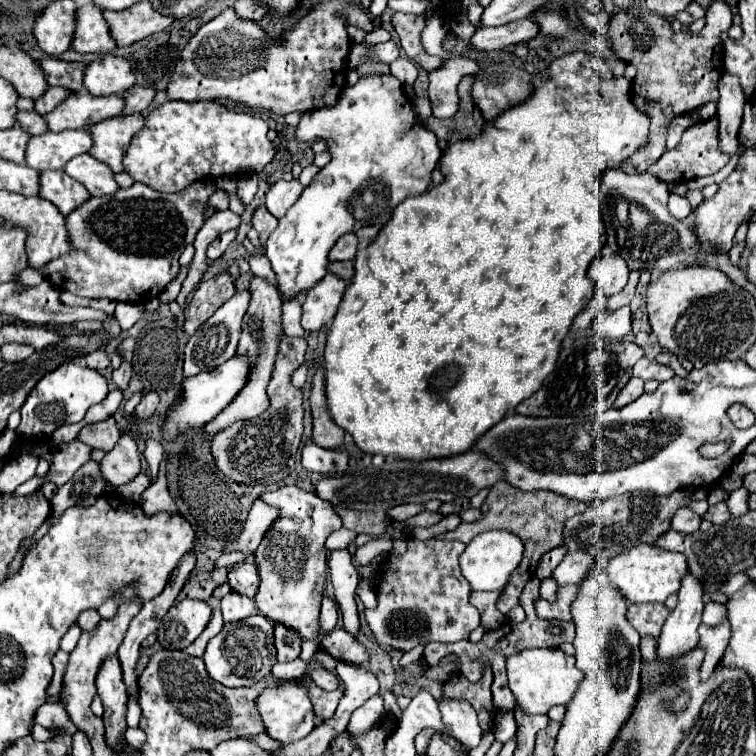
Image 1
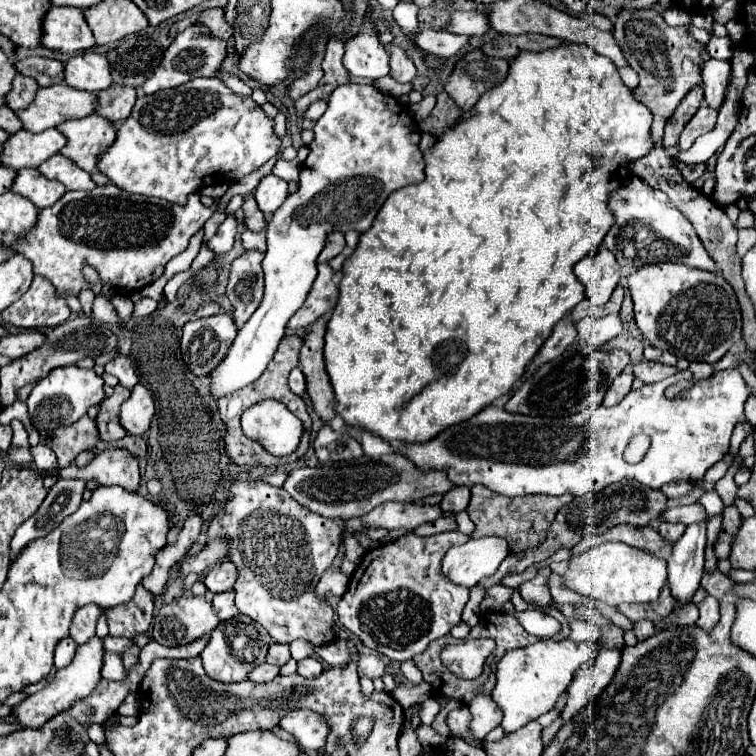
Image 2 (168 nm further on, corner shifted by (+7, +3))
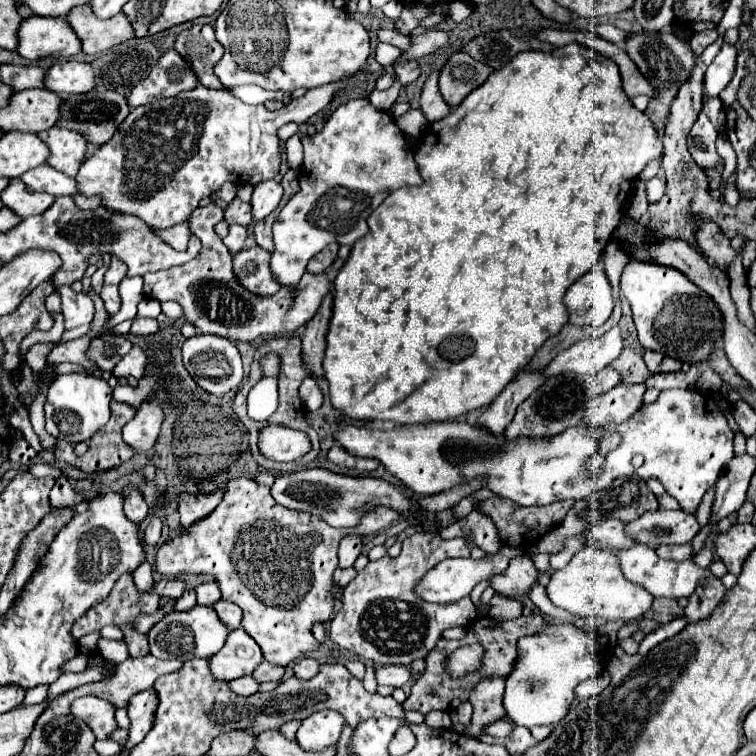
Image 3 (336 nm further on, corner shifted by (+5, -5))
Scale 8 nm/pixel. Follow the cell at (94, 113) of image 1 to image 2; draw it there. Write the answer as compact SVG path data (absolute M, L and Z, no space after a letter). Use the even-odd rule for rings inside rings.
M69 85L39 87L31 105L17 111L23 129L41 133L49 127L57 127L61 121L55 119L81 119L93 113L93 93L73 89Z

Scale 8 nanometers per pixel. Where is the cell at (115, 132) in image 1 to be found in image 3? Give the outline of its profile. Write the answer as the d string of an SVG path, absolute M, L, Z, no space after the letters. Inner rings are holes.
M53 127L39 133L39 137L51 149L51 157L47 159L47 163L69 177L77 177L79 165L87 159L89 149L89 141L83 137L83 133Z

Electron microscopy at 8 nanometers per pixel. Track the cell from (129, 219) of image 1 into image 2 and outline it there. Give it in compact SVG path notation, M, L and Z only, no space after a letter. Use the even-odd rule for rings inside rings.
M107 183L107 185L101 185L101 187L95 187L93 191L67 191L55 205L51 205L51 207L45 207L45 209L41 209L39 211L39 219L37 219L37 223L35 223L35 227L29 231L29 233L25 233L23 237L19 235L17 239L15 239L15 245L11 245L13 247L13 251L17 251L17 253L21 253L21 255L25 255L31 263L33 263L33 273L37 273L37 275L43 275L43 277L47 277L53 285L55 285L55 289L57 291L71 291L73 295L77 295L81 289L89 289L89 283L87 283L87 279L83 277L83 267L85 265L91 265L91 267L95 267L97 269L97 273L99 273L99 277L101 277L101 283L113 283L117 289L121 289L121 291L127 291L127 293L131 293L131 291L139 291L139 289L143 289L143 287L147 287L147 285L151 285L155 279L159 279L161 275L163 275L163 271L165 271L165 265L175 257L175 255L179 255L179 253L183 253L185 249L187 249L187 245L189 245L189 239L203 227L203 223L219 209L219 203L221 203L221 197L217 197L217 199L213 199L213 205L211 207L205 207L205 205L201 205L201 201L199 201L201 197L199 197L199 193L195 193L193 197L189 197L189 201L187 201L187 205L183 205L183 207L179 207L179 205L169 205L169 201L161 201L161 199L157 199L157 197L137 197L137 195L131 195L131 193L123 193L121 189L117 189L113 183Z

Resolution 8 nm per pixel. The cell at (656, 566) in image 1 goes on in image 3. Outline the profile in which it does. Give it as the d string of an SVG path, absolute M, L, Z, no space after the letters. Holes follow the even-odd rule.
M583 547L579 549L565 569L559 569L551 575L547 585L547 597L553 605L581 617L603 617L607 621L613 619L639 619L653 605L653 595L639 583L625 579L621 571L621 563L611 549Z

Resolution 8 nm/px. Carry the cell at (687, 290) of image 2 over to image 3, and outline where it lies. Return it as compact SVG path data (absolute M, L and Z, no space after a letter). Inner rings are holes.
M629 263L621 275L621 295L629 301L639 341L649 351L665 353L681 363L705 363L711 357L715 339L723 335L723 319L715 301L673 267ZM711 307L715 307L715 315Z

